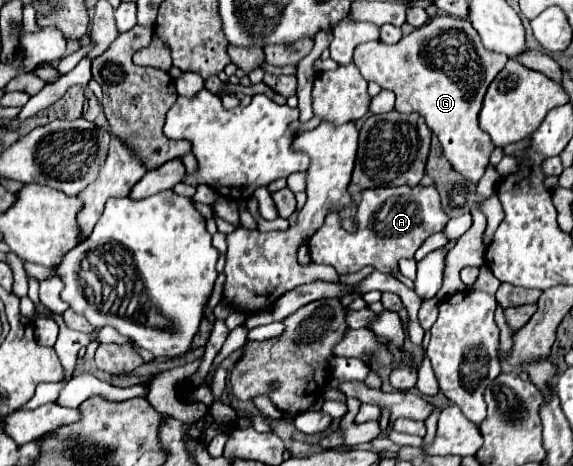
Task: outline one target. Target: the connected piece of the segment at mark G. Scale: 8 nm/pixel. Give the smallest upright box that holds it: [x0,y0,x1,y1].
[355,16,507,184]

